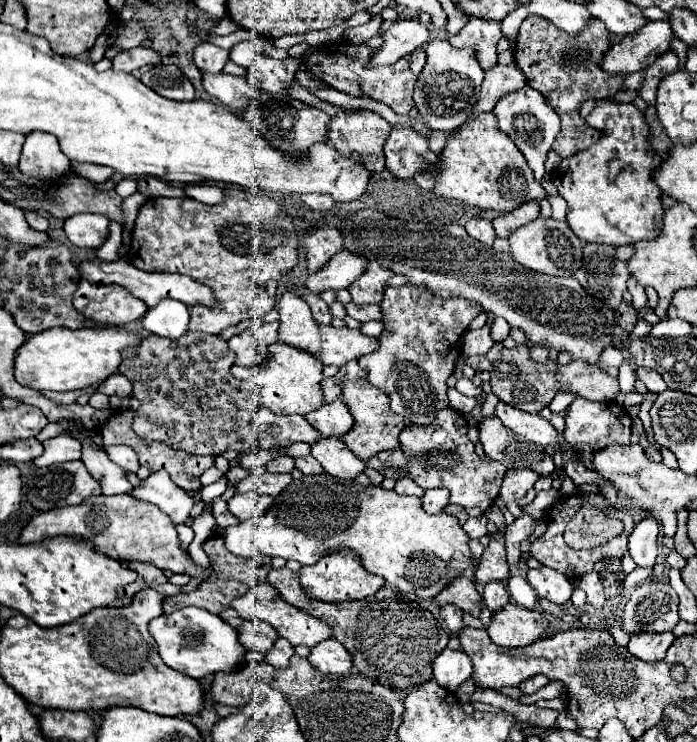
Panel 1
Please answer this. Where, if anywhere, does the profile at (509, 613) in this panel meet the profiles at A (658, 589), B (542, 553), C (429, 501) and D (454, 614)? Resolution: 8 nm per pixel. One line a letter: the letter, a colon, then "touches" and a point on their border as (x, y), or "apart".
A: apart
B: apart
C: apart
D: apart

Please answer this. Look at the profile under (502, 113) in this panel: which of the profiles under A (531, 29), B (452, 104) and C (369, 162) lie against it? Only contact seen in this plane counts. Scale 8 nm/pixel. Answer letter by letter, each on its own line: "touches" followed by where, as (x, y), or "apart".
A: touches (551, 108)
B: apart
C: apart

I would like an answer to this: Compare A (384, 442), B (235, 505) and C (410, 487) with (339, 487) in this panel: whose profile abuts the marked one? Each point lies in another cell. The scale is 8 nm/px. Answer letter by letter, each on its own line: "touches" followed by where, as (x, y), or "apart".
A: apart
B: touches (260, 516)
C: touches (406, 494)

